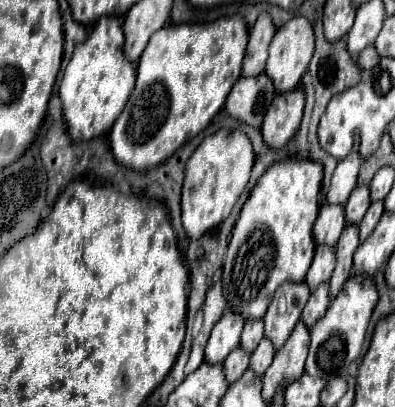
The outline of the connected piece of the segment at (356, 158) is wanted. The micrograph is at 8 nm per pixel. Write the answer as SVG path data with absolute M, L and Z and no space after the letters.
M355 140L349 156L345 156L345 160L339 160L339 164L333 172L331 190L327 194L329 204L345 204L347 202L351 190L357 186L357 176L359 176L361 164L363 164L363 160L361 160L361 154L357 154L357 140Z

